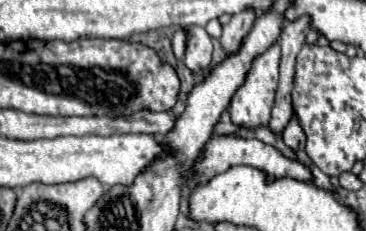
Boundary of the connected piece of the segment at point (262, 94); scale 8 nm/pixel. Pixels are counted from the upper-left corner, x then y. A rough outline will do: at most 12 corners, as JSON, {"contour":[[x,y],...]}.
{"contour":[[280,45],[252,61],[230,103],[244,129],[268,125],[278,87]]}

